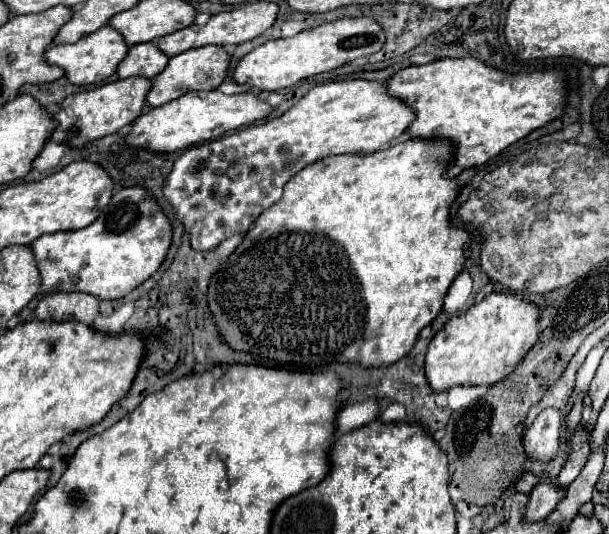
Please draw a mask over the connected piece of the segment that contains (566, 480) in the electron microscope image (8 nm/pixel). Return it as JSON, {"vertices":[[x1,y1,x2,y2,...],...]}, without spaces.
{"vertices":[[575,433,573,439,571,439,569,459,567,459,565,467,561,469,559,477,555,479,555,485,561,487,561,489,567,489,575,481,579,471,583,469,587,457,589,457,589,439,587,439,585,433]]}

